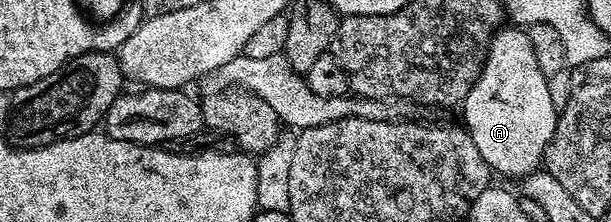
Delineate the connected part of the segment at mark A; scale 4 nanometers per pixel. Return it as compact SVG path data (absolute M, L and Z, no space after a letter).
M500 28L491 38L487 47L487 59L483 61L483 71L467 97L461 103L463 122L469 137L477 148L482 165L493 166L499 173L522 180L540 169L543 154L555 131L557 111L549 96L548 75L537 68L537 56L533 56L533 44L529 44L527 30L523 28Z

